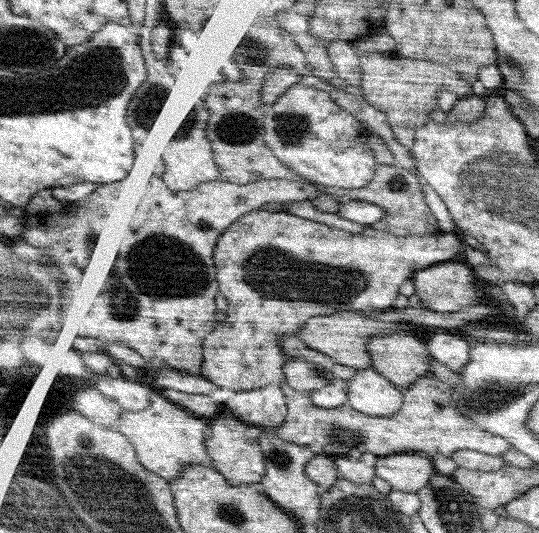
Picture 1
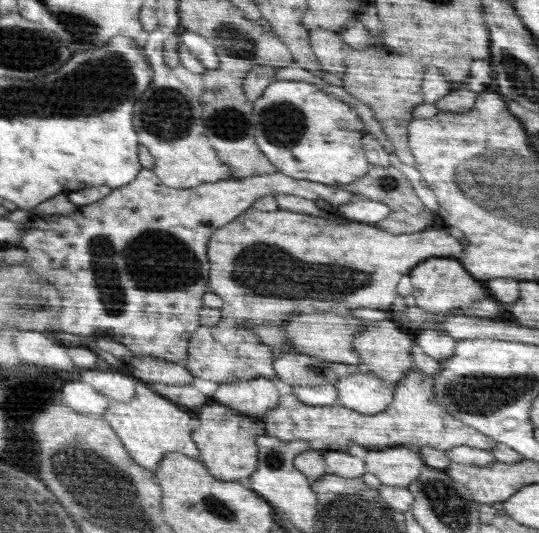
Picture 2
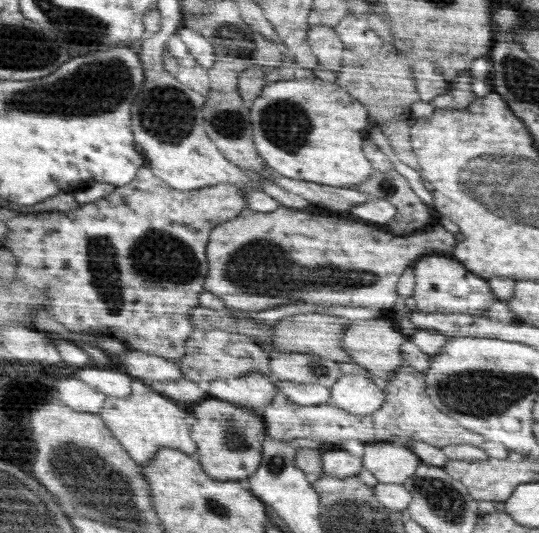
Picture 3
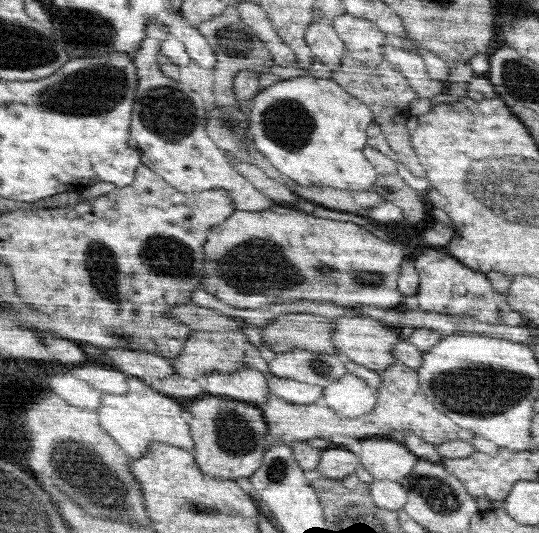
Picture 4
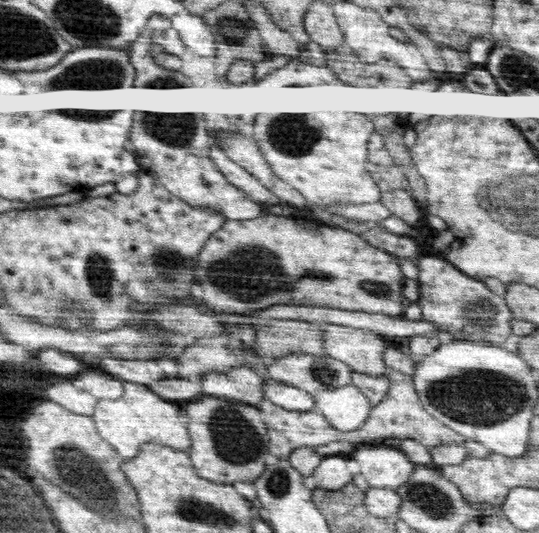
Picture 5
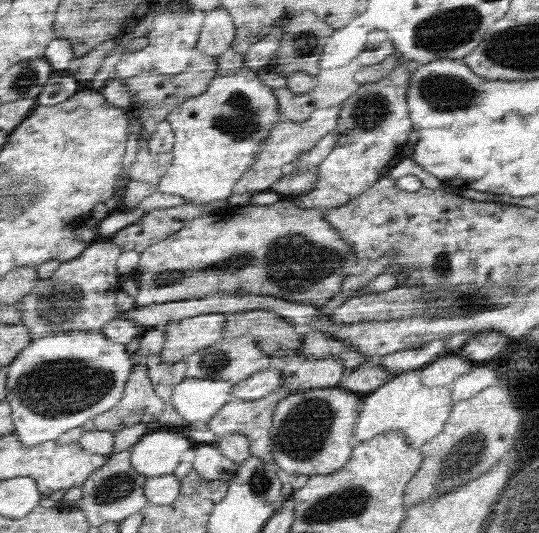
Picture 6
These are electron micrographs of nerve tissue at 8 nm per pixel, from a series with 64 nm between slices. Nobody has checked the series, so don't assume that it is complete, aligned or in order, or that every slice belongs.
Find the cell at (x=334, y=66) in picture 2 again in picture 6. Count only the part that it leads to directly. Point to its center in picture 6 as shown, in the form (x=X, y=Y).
(x=216, y=35)

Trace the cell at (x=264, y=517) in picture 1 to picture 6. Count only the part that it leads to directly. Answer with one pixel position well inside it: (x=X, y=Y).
(x=357, y=509)

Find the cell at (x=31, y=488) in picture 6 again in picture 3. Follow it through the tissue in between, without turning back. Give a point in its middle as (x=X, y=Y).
(x=535, y=504)

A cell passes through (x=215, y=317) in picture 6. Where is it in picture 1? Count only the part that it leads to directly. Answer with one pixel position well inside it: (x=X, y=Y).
(x=403, y=358)

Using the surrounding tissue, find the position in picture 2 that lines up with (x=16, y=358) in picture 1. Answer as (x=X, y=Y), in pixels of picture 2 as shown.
(x=20, y=360)

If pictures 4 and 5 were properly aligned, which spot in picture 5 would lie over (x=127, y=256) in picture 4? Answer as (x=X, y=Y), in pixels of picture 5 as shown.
(x=127, y=263)

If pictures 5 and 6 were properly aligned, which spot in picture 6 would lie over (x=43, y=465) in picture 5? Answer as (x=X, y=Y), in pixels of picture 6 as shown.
(x=495, y=458)

